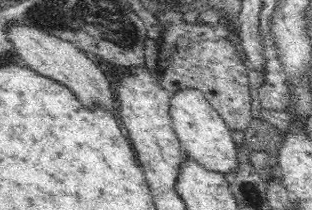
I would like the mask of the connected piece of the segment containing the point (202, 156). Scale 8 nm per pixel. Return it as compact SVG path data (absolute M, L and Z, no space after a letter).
M182 88L178 92L171 93L169 113L172 119L172 129L179 138L181 149L186 152L189 158L208 170L223 172L224 174L228 174L236 168L238 146L232 139L232 128L226 125L225 120L201 90Z

